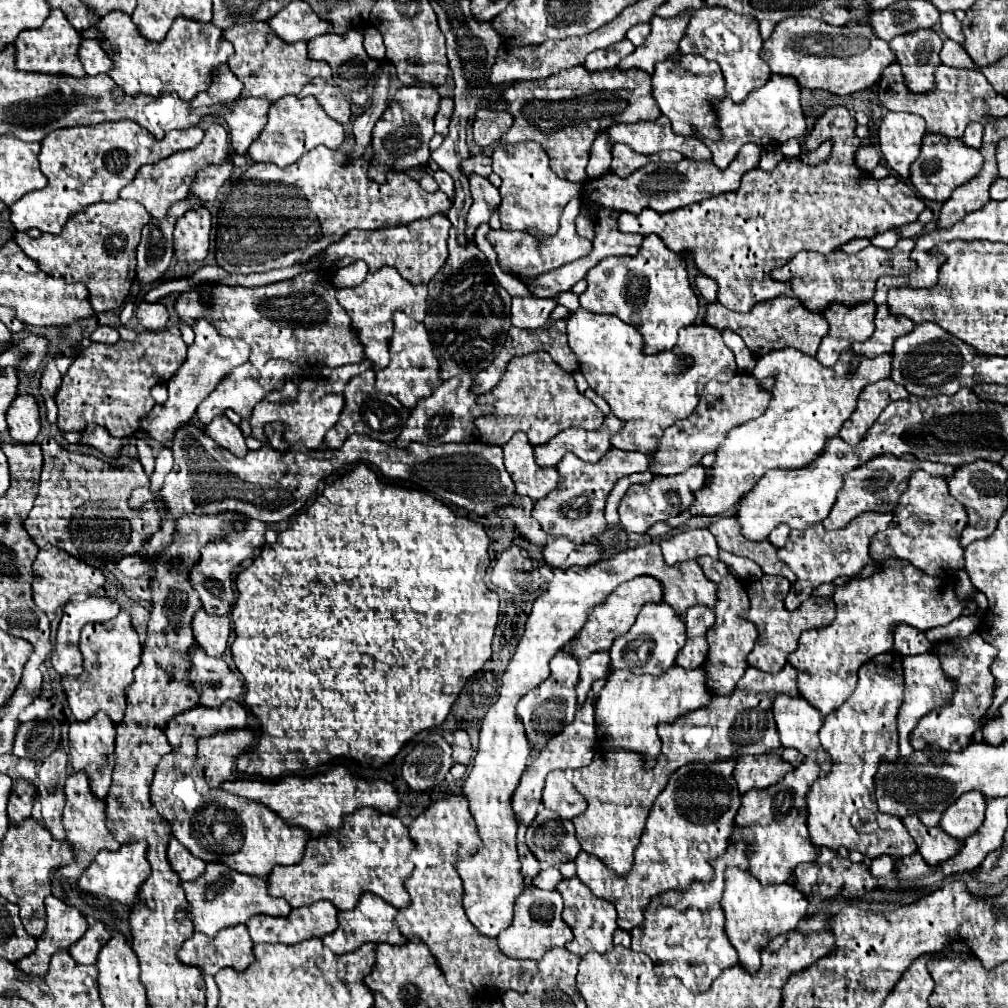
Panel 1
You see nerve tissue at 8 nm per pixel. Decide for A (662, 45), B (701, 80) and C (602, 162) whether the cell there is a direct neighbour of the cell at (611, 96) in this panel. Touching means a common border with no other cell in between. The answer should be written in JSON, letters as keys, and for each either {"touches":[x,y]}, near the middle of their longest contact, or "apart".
{"A":{"touches":[633,68]},"B":{"touches":[652,96]},"C":{"touches":[589,153]}}

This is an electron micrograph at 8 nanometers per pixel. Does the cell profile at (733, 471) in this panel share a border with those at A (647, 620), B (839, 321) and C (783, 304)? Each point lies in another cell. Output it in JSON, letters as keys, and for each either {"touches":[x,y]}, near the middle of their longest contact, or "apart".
{"A":"apart","B":{"touches":[822,364]},"C":{"touches":[787,347]}}

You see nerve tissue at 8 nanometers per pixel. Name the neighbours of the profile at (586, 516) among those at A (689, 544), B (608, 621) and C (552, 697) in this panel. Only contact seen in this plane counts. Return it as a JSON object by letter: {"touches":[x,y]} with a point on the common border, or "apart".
{"A":"apart","B":"apart","C":"apart"}

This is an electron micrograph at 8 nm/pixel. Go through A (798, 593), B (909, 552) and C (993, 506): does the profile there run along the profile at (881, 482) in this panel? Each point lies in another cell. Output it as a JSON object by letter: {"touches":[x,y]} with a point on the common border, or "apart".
{"A":{"touches":[852,519]},"B":{"touches":[908,480]},"C":{"touches":[951,474]}}

